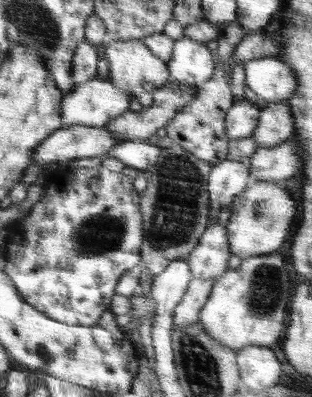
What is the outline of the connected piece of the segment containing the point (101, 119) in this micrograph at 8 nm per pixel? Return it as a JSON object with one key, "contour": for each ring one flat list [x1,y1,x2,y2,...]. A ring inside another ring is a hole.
{"contour":[[95,74,85,83,76,85,71,93,65,94,61,99,61,118,63,118,61,127,67,128,75,125,105,126,108,121,112,121,129,110,133,97,134,95,129,90,113,86,109,76,101,77,101,75]]}

